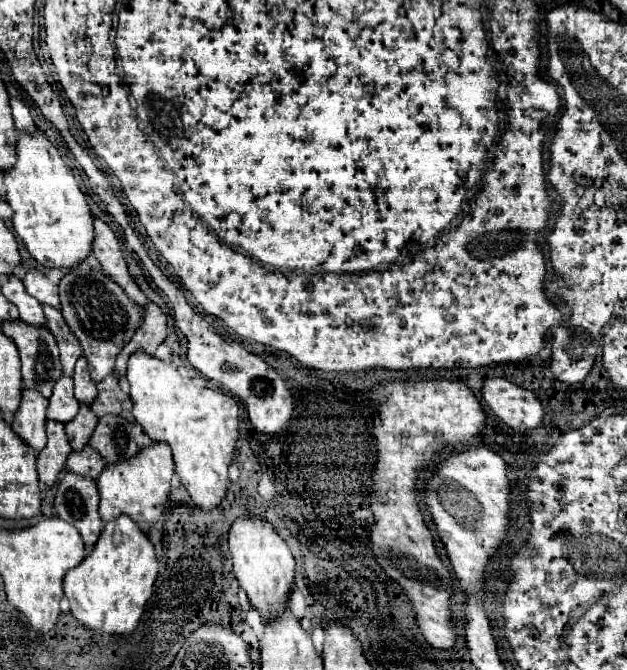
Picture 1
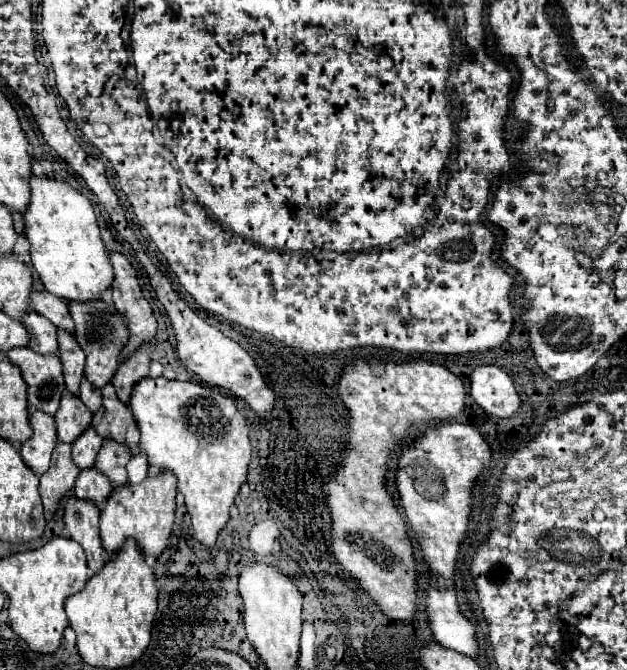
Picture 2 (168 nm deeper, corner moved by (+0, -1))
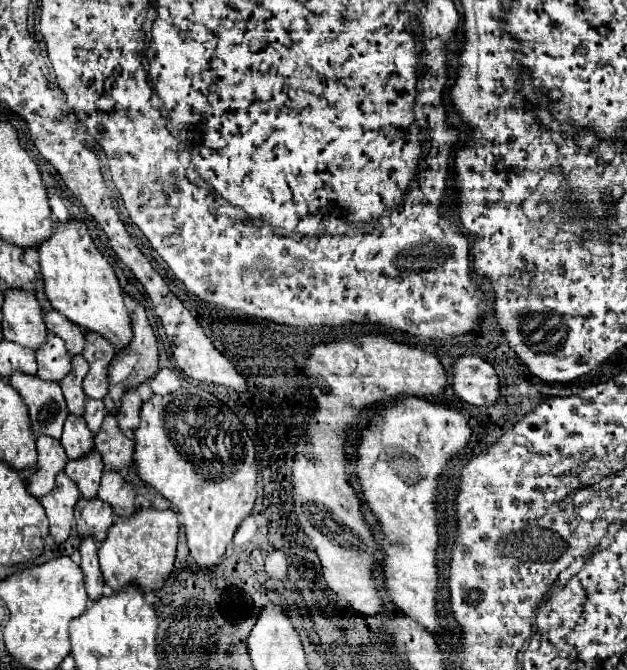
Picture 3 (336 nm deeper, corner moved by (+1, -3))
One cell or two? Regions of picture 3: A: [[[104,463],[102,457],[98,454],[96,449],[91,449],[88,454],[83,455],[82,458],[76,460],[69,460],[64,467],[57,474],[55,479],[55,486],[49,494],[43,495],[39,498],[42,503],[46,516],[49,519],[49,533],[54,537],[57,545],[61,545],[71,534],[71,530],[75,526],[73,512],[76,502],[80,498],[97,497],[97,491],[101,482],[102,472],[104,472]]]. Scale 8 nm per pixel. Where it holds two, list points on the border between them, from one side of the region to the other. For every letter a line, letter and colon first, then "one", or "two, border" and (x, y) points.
A: two, border (64, 470), (77, 486), (81, 497)

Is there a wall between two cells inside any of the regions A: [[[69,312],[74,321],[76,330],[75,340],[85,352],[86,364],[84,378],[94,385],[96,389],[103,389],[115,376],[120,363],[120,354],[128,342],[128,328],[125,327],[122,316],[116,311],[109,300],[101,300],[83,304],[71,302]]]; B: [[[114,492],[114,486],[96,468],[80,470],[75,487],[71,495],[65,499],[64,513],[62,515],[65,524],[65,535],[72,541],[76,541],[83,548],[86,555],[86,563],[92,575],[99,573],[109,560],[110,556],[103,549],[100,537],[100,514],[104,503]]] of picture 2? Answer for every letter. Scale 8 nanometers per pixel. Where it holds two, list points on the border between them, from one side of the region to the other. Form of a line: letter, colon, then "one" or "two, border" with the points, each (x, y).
A: one
B: two, border (71, 495), (89, 500), (100, 509)

